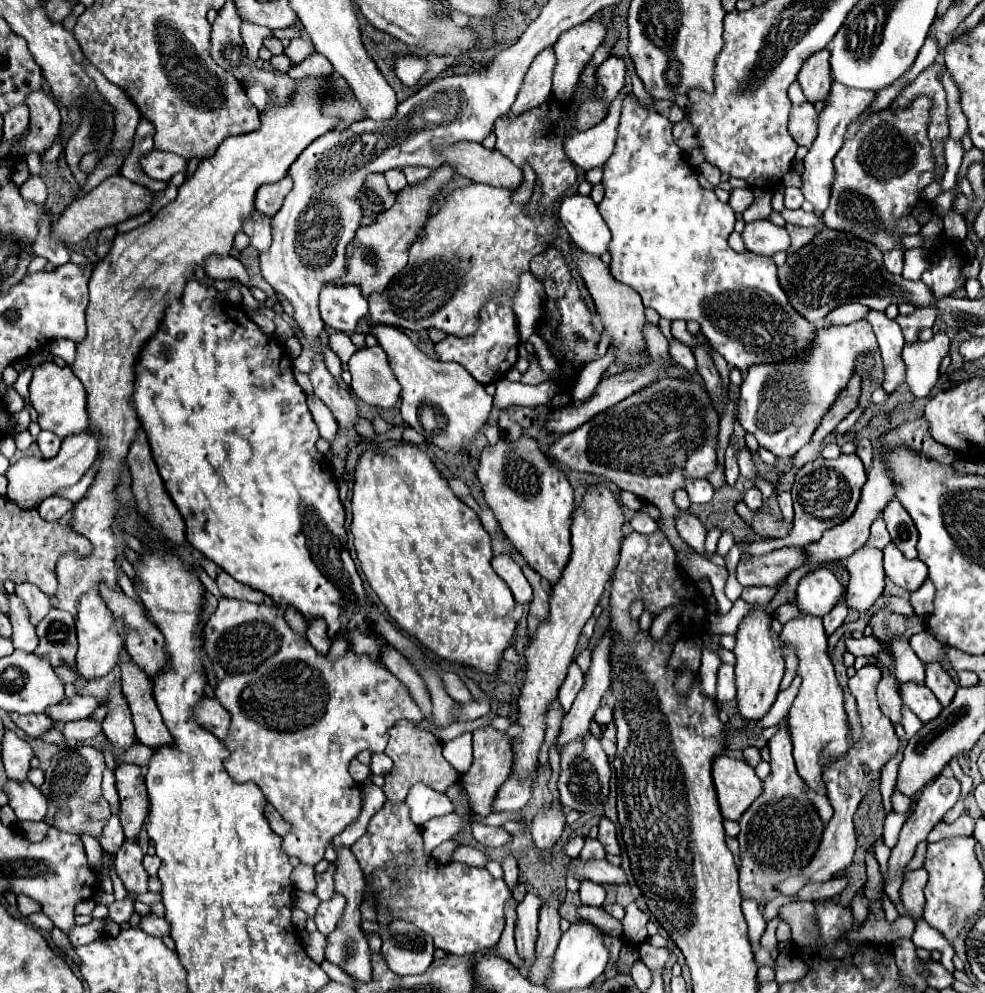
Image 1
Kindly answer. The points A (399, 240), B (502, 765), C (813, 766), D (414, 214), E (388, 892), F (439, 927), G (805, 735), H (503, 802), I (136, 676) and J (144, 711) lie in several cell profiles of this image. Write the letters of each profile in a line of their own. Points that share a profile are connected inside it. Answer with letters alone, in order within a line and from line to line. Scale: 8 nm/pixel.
A D
B
C G
E F
H
I J

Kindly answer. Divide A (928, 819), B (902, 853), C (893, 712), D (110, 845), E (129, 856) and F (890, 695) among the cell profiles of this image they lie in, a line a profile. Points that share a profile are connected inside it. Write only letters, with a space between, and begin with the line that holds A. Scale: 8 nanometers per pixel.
A B
C F
D
E

